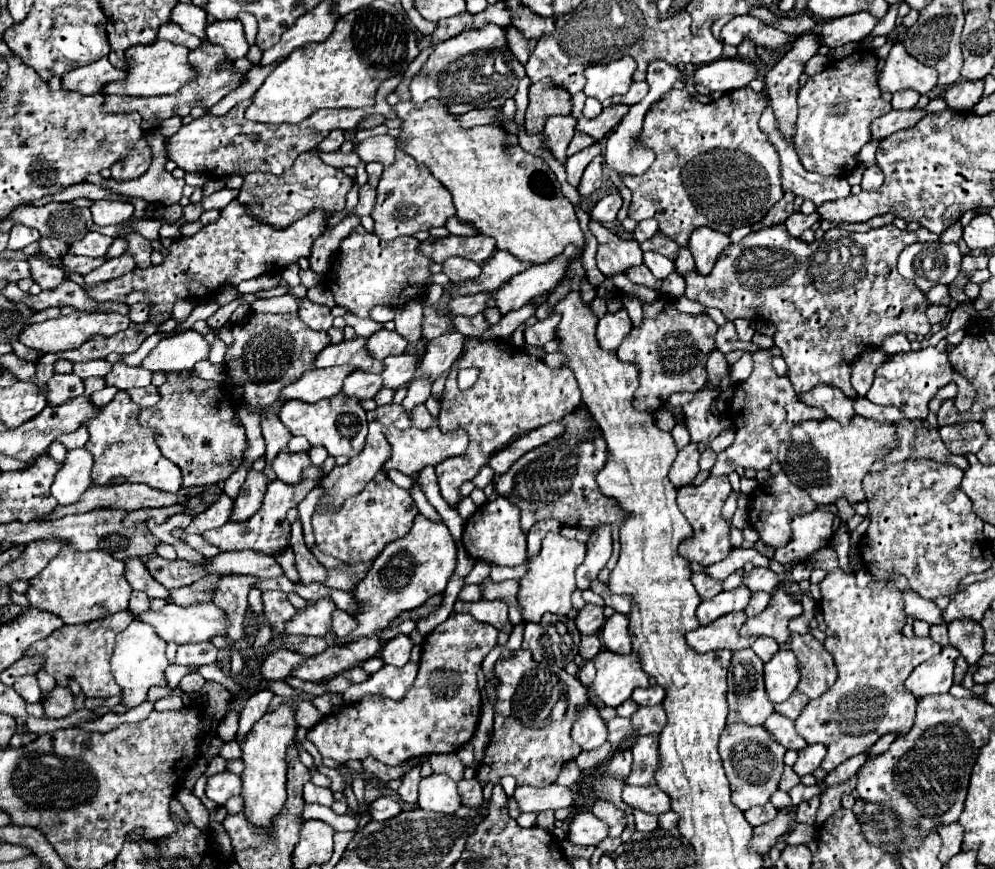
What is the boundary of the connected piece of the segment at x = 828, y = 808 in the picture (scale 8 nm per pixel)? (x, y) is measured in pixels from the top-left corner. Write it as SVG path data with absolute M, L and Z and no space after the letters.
M851 778L851 782L847 782L847 784L833 786L833 788L825 790L825 792L821 794L821 808L817 810L815 824L821 826L827 818L831 818L831 816L841 808L841 796L843 796L843 794L851 794L853 788L855 788L855 778Z

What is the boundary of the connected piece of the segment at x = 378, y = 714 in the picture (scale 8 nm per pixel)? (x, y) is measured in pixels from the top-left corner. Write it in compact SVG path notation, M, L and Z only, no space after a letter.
M453 612L443 624L439 624L429 636L425 636L419 674L403 700L395 702L383 696L365 696L361 702L349 704L341 712L325 716L319 724L315 724L307 732L307 740L315 744L315 748L323 758L331 758L337 762L361 760L371 754L373 758L377 758L387 766L399 766L405 760L417 756L457 752L475 734L479 722L479 710L481 710L477 672L481 668L483 658L497 646L497 636L499 632L493 626L477 622L471 614Z

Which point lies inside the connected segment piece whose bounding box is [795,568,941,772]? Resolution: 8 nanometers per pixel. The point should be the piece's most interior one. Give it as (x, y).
(873, 659)

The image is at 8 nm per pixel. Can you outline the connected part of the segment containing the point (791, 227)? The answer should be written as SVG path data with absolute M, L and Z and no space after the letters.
M795 212L795 214L791 214L789 220L785 220L785 226L787 226L787 230L789 230L789 234L791 234L793 238L801 238L801 234L803 234L807 228L811 228L817 220L819 220L819 216L817 216L815 212L813 212L813 214Z

